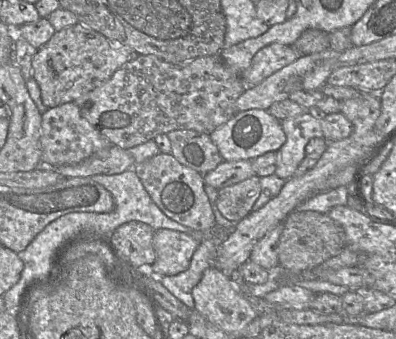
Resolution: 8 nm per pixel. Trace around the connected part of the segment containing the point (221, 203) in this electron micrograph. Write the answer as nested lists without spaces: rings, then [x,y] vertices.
[[[254,175],[218,190],[216,205],[229,221],[238,223],[252,212],[261,191],[260,177]]]

